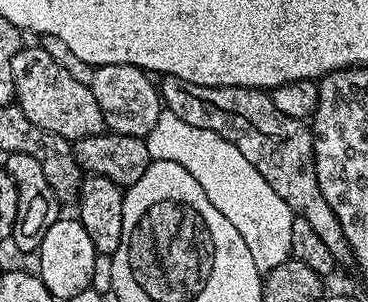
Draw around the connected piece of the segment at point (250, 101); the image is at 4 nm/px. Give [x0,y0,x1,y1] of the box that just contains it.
[160,76,351,265]

